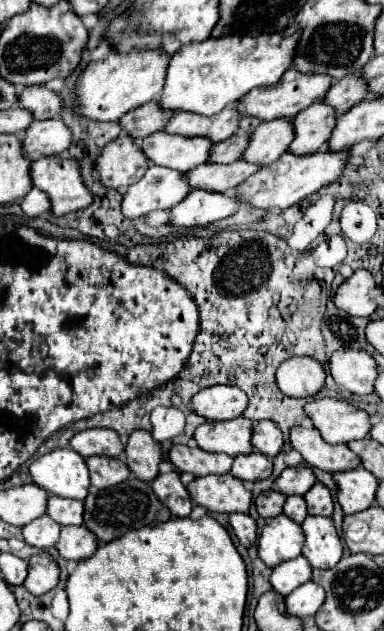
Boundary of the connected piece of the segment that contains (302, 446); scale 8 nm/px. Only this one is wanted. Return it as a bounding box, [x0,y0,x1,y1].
[291,427,359,473]

